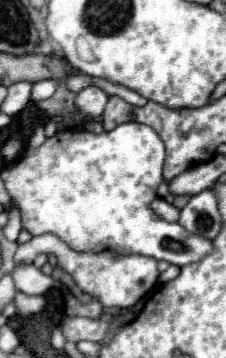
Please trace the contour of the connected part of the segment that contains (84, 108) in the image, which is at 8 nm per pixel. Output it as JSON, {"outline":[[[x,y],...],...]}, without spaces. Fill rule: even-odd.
{"outline":[[[97,86],[83,88],[75,98],[75,108],[85,118],[99,118],[105,110],[105,104],[107,104],[107,94]]]}

